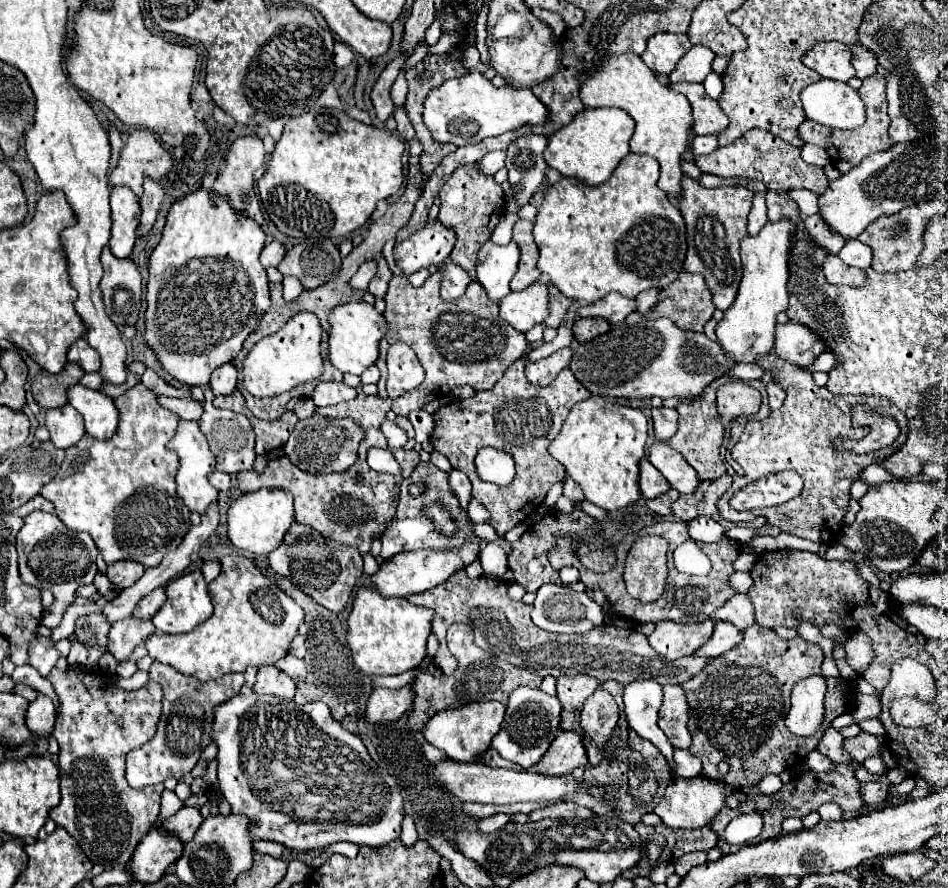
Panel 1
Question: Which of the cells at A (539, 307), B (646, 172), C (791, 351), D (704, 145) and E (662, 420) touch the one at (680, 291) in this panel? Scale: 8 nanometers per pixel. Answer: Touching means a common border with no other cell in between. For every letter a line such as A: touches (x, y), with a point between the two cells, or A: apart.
A: apart
B: touches (672, 281)
C: apart
D: apart
E: apart

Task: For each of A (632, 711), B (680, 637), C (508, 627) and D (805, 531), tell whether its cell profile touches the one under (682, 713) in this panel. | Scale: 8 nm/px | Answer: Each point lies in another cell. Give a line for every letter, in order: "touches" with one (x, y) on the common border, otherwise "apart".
A: touches (657, 720)
B: apart
C: touches (672, 684)
D: apart

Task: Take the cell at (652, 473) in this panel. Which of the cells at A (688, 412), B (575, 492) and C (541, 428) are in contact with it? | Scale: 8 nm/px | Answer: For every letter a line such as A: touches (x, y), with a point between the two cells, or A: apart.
A: apart
B: apart
C: apart

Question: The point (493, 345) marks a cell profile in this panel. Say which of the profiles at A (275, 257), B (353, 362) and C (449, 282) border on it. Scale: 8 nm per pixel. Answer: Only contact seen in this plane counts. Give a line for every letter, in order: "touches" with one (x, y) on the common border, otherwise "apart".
A: apart
B: touches (381, 337)
C: touches (440, 295)

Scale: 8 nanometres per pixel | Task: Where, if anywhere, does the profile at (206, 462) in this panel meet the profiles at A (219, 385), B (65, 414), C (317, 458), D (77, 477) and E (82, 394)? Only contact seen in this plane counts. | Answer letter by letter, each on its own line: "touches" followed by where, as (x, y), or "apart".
A: apart
B: apart
C: apart
D: touches (178, 469)
E: apart

